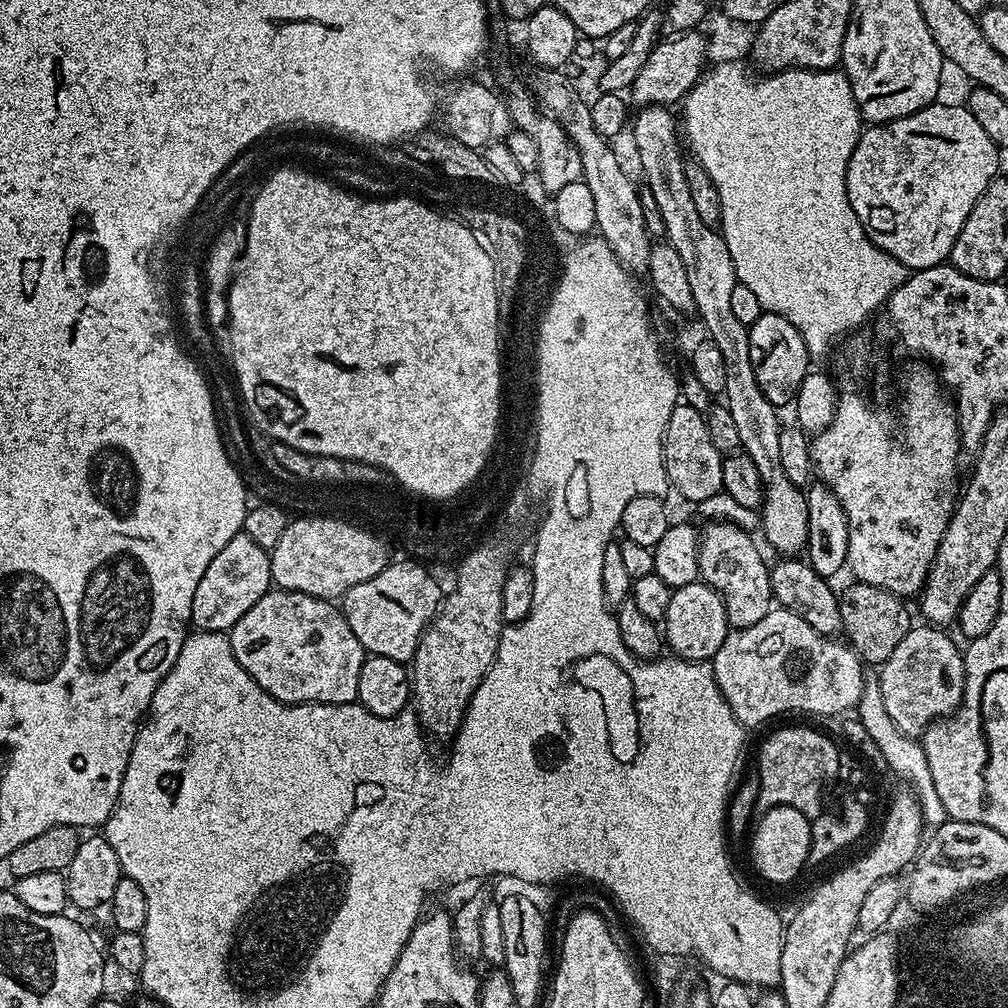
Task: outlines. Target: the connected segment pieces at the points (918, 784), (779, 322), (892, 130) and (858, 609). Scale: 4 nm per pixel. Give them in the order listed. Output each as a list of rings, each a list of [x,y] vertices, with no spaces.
[[[872,674],[865,679],[864,696],[856,705],[854,712],[862,726],[865,727],[866,734],[874,740],[878,749],[882,750],[887,771],[889,773],[897,772],[898,775],[905,776],[913,784],[911,787],[919,799],[920,807],[924,810],[925,825],[935,826],[944,823],[948,819],[946,806],[942,806],[942,798],[938,798],[938,790],[934,790],[934,778],[930,778],[930,762],[926,762],[923,743],[915,736],[902,734],[902,730],[898,730],[898,726],[894,726],[882,699],[879,675]]]
[[[763,312],[748,329],[750,338],[750,362],[754,362],[754,378],[758,378],[758,386],[762,386],[762,394],[771,404],[791,405],[799,393],[803,378],[810,371],[810,357],[806,350],[806,342],[802,342],[802,334],[773,312]]]
[[[933,102],[889,124],[865,127],[846,170],[846,194],[870,242],[910,270],[943,264],[951,257],[954,242],[966,218],[970,218],[970,210],[974,210],[974,202],[982,198],[982,190],[998,175],[996,167],[1000,164],[1001,153],[996,144],[990,142],[986,130],[982,130],[967,106],[940,103]]]
[[[852,582],[845,592],[839,593],[840,613],[842,614],[842,636],[853,652],[865,665],[879,666],[894,654],[898,642],[906,638],[908,629],[913,627],[914,620],[908,617],[908,608],[903,599],[878,586]]]

